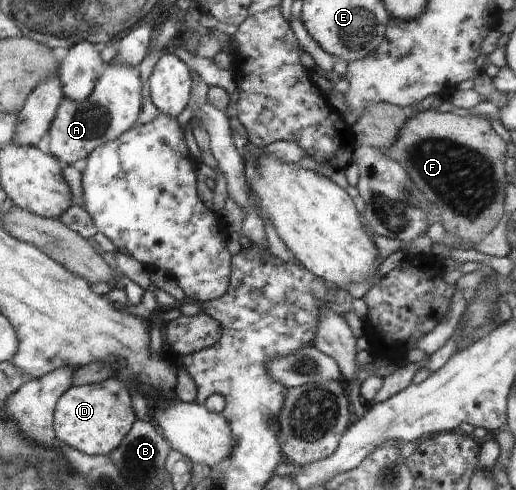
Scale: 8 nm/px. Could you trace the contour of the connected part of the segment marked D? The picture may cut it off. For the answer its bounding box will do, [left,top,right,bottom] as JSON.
[53,377,137,455]

